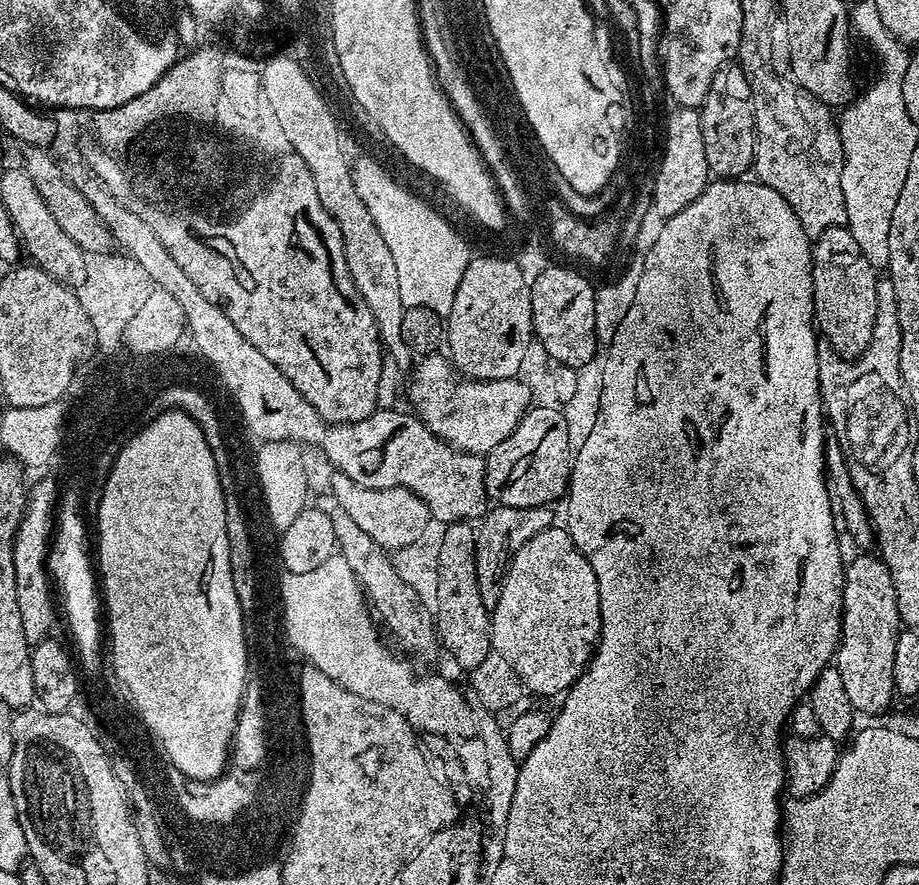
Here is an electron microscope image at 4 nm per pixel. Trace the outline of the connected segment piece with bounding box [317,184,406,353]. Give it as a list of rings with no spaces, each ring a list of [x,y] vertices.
[[[320,184],[317,194],[322,206],[338,222],[338,230],[342,230],[346,266],[350,270],[350,278],[354,278],[358,294],[362,294],[370,314],[374,314],[381,349],[387,353],[400,348],[402,318],[406,306],[398,295],[398,274],[394,267],[394,258],[390,255],[390,246],[386,246],[386,238],[379,234],[378,227],[355,193],[355,188],[348,188],[348,184]]]

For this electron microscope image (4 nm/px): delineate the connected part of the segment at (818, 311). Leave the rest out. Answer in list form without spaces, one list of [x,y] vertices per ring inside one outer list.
[[[846,226],[831,228],[812,244],[812,314],[819,335],[844,362],[855,362],[868,349],[876,321],[874,269],[858,250],[858,242]]]

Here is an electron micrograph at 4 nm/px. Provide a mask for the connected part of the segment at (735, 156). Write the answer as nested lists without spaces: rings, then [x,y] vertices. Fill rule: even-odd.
[[[729,62],[714,74],[710,90],[698,109],[702,126],[702,146],[706,146],[708,171],[717,181],[736,182],[749,175],[756,159],[756,119],[748,72]]]

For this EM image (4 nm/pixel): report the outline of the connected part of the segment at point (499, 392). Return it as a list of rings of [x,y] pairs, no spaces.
[[[433,354],[425,356],[413,367],[410,373],[412,381],[408,384],[408,400],[412,403],[411,411],[416,419],[420,420],[437,437],[437,439],[449,444],[458,452],[470,452],[473,454],[487,454],[498,446],[498,442],[506,442],[510,434],[522,422],[525,412],[530,407],[529,392],[515,378],[510,380],[469,380],[467,378],[455,378],[448,380],[450,364],[443,355]]]

